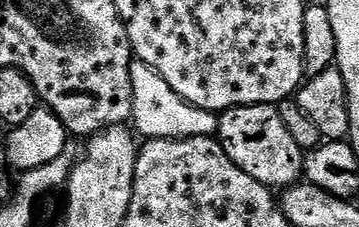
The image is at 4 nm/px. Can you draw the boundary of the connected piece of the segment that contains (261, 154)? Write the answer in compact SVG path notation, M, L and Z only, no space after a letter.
M248 105L233 107L218 115L217 142L221 150L248 177L260 181L271 189L295 186L304 175L304 152L296 145L292 133L284 125L284 117L277 106Z

